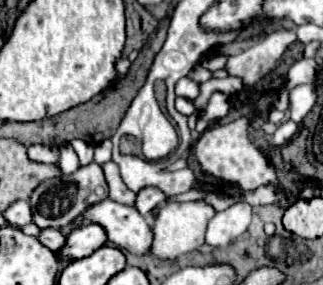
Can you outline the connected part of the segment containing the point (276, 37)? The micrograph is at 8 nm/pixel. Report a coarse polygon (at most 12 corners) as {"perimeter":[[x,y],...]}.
{"perimeter":[[296,30],[264,34],[230,56],[226,70],[254,86],[270,72]]}

